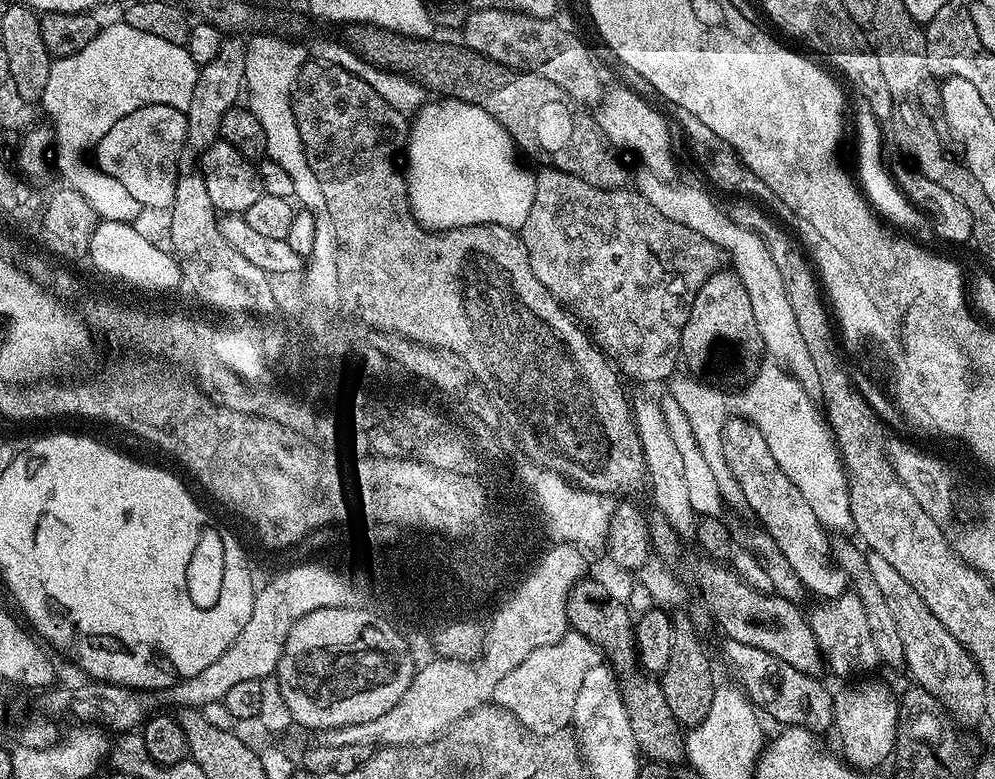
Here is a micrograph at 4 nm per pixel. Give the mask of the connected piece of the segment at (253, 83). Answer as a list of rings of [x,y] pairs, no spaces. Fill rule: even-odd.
[[[253,67],[244,75],[246,89],[246,106],[258,118],[262,130],[266,134],[267,159],[278,162],[282,170],[294,182],[296,191],[295,199],[301,200],[309,213],[320,214],[324,212],[326,198],[322,198],[322,186],[310,170],[310,162],[306,158],[306,150],[302,146],[302,134],[298,134],[298,122],[294,122],[294,110],[292,109],[292,85],[293,73],[283,72],[280,68],[256,68]],[[248,96],[248,100],[247,100]]]

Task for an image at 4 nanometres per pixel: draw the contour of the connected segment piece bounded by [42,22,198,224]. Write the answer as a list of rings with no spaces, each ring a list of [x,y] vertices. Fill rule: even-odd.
[[[117,22],[109,26],[101,27],[99,34],[91,40],[78,54],[61,56],[53,59],[50,66],[50,78],[46,81],[45,97],[42,102],[44,112],[48,115],[47,123],[54,133],[54,168],[60,171],[60,176],[65,185],[73,188],[95,210],[100,220],[110,222],[122,222],[123,224],[136,224],[142,209],[133,195],[122,186],[122,182],[110,178],[102,169],[97,168],[90,159],[89,153],[96,147],[96,143],[118,122],[118,118],[126,118],[126,114],[134,114],[142,106],[161,104],[162,106],[174,106],[178,110],[187,112],[190,106],[190,98],[194,94],[194,82],[198,65],[188,53],[187,47],[174,42],[165,42],[154,34],[146,34],[142,30],[134,30],[134,26],[123,22]]]

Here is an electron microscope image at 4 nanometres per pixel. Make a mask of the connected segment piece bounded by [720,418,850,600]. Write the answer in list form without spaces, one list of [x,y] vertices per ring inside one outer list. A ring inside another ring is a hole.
[[[728,418],[720,429],[720,451],[723,463],[726,468],[728,464],[732,471],[745,502],[761,520],[762,528],[774,538],[805,589],[824,600],[841,596],[850,583],[847,574],[832,559],[829,533],[820,525],[818,518],[814,518],[814,510],[810,510],[806,498],[798,494],[798,486],[794,486],[794,482],[790,482],[790,478],[786,478],[774,462],[770,446],[766,446],[766,438],[762,438],[760,431],[749,420]]]

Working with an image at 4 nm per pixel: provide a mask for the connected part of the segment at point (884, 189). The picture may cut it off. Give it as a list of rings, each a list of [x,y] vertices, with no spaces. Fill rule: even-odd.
[[[851,91],[847,95],[848,110],[852,119],[854,118],[854,126],[858,134],[856,140],[858,146],[856,148],[856,162],[859,165],[856,169],[856,176],[861,185],[861,191],[869,200],[873,211],[885,223],[888,223],[893,229],[908,235],[916,241],[916,243],[925,246],[932,246],[937,243],[938,237],[936,228],[932,224],[932,220],[920,208],[917,208],[908,196],[899,188],[895,181],[895,177],[887,172],[882,160],[882,124],[872,112],[868,99],[863,94]]]

